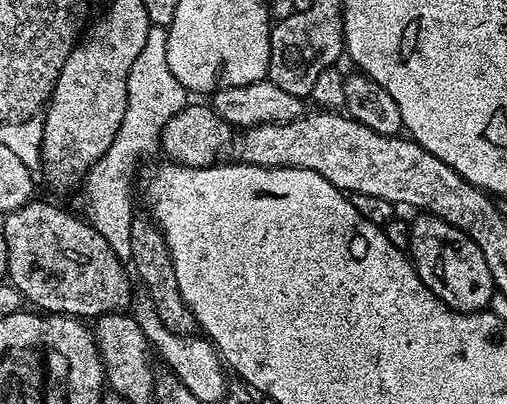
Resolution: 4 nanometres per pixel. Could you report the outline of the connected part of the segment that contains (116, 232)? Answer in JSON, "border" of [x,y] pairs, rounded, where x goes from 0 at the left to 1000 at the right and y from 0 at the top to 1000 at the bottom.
{"border":[[[296,74],[290,104],[266,144],[266,163],[258,163],[258,183],[250,193],[250,272],[243,282],[243,302],[231,324],[227,351],[211,371],[195,401],[176,418],[176,535],[172,550],[219,606],[219,619],[241,649],[258,646],[258,550],[266,532],[262,495],[254,488],[254,443],[262,436],[262,394],[276,376],[304,364],[316,339],[318,314],[369,255],[365,215],[337,183],[337,163],[329,163],[329,77]]]}

